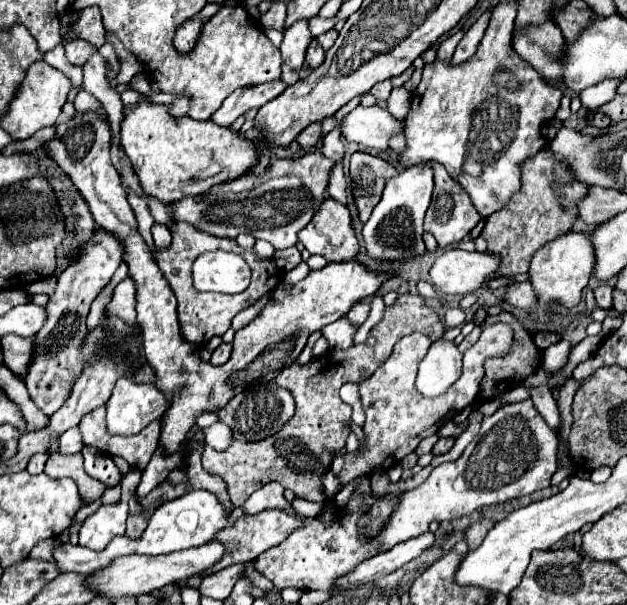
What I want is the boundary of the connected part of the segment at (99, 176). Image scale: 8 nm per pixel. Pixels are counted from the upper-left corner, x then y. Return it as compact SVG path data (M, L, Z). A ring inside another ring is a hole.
M86 111L86 113L76 113L66 123L56 125L56 137L46 141L44 149L46 149L48 157L72 179L76 189L82 193L82 197L86 199L90 213L92 213L94 221L98 223L98 227L112 233L114 239L118 243L122 243L122 247L124 247L122 259L128 265L128 277L132 277L132 281L136 281L136 313L138 313L136 321L138 321L138 325L144 333L144 353L146 353L148 363L156 371L158 389L172 401L170 409L162 415L162 447L166 449L166 453L172 453L172 451L180 451L184 447L186 433L196 423L198 413L214 411L214 409L226 405L236 393L240 393L244 387L248 387L252 383L264 383L264 381L274 379L280 373L280 369L292 365L298 359L298 355L302 353L302 349L308 343L308 337L314 331L320 331L328 323L334 323L336 319L344 317L350 311L352 305L356 305L358 301L374 295L380 289L380 285L386 279L392 277L392 273L376 273L376 271L366 269L358 261L344 261L344 263L328 263L324 269L310 271L300 283L296 283L292 287L288 287L286 283L278 283L268 293L270 301L268 301L268 305L262 307L258 317L252 319L246 327L236 331L232 357L220 367L214 367L210 363L202 363L198 359L198 347L194 343L184 341L182 335L180 335L180 325L178 325L178 317L176 317L176 297L174 297L166 277L160 273L160 267L156 265L152 251L148 249L146 241L138 233L136 217L134 217L134 211L132 211L132 207L126 199L126 189L122 187L120 173L114 169L114 165L110 161L110 143L112 143L112 133L110 133L108 119L102 113Z

